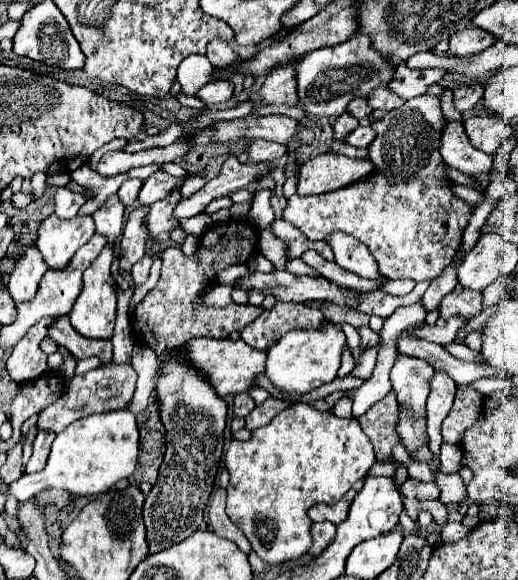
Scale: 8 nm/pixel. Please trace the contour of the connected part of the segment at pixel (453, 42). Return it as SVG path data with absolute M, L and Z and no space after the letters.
M466 27L466 31L458 31L450 37L450 55L462 57L462 55L472 55L478 51L484 51L494 43L494 37L482 29L476 27Z

